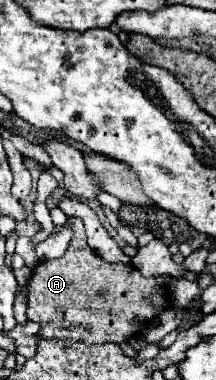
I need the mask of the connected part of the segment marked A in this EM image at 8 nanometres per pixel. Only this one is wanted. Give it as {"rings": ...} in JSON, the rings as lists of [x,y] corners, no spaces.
{"rings":[[[70,216],[64,228],[72,228],[72,240],[62,258],[40,260],[32,272],[28,284],[28,320],[42,324],[42,338],[56,340],[82,340],[82,342],[114,342],[122,344],[124,352],[136,356],[126,344],[128,336],[134,336],[138,328],[132,320],[148,322],[164,312],[168,302],[168,292],[156,286],[154,278],[142,276],[136,268],[124,262],[106,262],[88,246],[84,222]]]}

